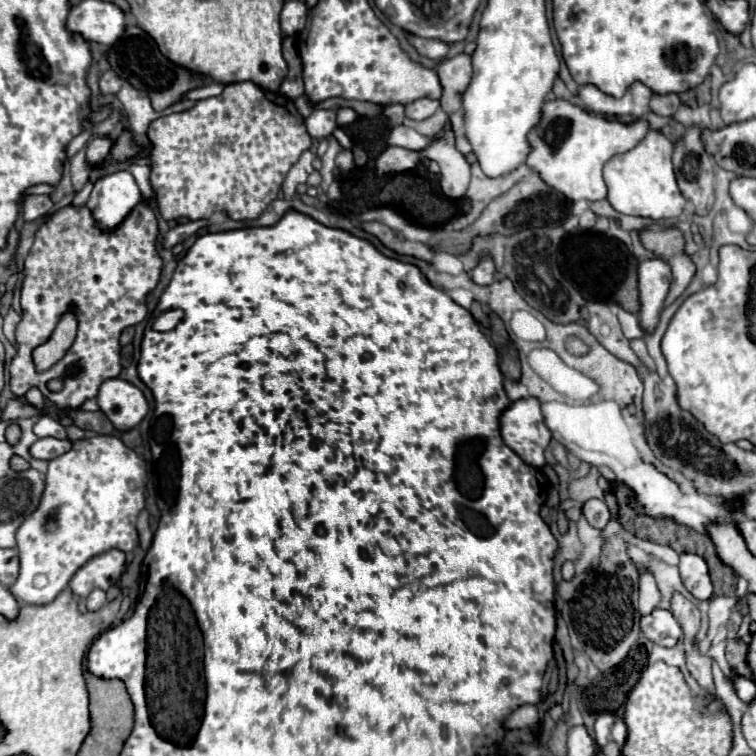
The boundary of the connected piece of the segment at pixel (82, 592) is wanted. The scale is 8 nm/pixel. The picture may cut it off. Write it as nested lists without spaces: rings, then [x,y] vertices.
[[[109,550],[91,558],[83,568],[79,568],[69,582],[69,588],[77,596],[87,596],[93,588],[107,590],[109,586],[119,582],[123,570],[125,570],[125,552]]]

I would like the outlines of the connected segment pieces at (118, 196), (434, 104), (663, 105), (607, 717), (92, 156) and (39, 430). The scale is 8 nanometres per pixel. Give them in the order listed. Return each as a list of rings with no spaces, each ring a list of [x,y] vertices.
[[[121,170],[99,178],[85,206],[97,220],[95,222],[97,228],[113,232],[141,200],[143,196],[133,176]]]
[[[421,98],[421,100],[415,100],[411,104],[405,106],[405,114],[413,120],[425,120],[429,116],[435,114],[435,110],[439,108],[439,102],[437,100],[431,100],[431,98]]]
[[[653,94],[649,100],[649,108],[659,116],[673,116],[679,106],[681,106],[681,102],[679,102],[677,94],[665,94],[665,96]]]
[[[603,712],[597,716],[597,720],[595,720],[595,742],[599,748],[609,742],[613,722],[615,722],[615,716],[611,712]]]
[[[95,138],[95,140],[91,140],[89,146],[87,146],[87,154],[85,154],[87,166],[97,166],[99,162],[103,162],[105,156],[109,154],[109,150],[111,150],[109,138]]]
[[[41,416],[33,428],[33,432],[39,436],[39,438],[47,438],[47,436],[53,436],[53,438],[67,438],[67,432],[65,428],[51,416]]]

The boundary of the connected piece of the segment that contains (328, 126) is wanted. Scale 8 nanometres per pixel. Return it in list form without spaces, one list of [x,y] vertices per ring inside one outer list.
[[[315,108],[311,112],[309,118],[305,118],[305,126],[307,126],[307,132],[311,134],[311,138],[327,138],[331,136],[331,132],[337,128],[337,114],[333,110],[321,110],[321,108]]]

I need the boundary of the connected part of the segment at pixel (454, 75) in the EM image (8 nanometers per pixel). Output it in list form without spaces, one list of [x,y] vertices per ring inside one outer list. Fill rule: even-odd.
[[[459,54],[451,60],[445,60],[439,66],[437,74],[439,74],[441,86],[443,86],[441,108],[447,114],[453,114],[461,108],[461,96],[471,82],[471,56]]]

